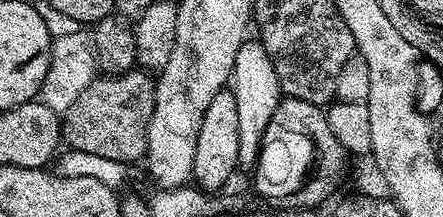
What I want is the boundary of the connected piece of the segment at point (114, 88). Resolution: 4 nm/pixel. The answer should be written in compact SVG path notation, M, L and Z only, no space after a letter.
M132 68L124 74L98 76L93 79L75 104L61 115L61 136L70 150L91 152L104 159L132 164L146 157L147 134L151 124L151 114L155 112L155 92L157 83L150 71Z

